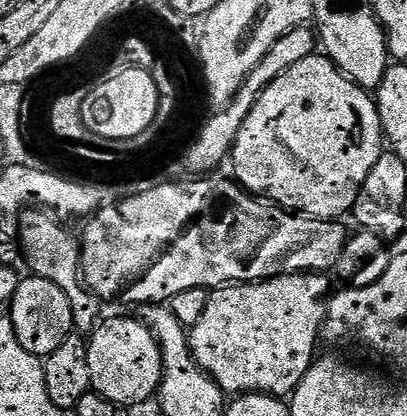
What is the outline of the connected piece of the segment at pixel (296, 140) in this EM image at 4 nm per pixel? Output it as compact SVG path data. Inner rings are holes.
M314 52L311 56L307 56L307 60L299 60L299 64L287 68L287 72L283 72L278 78L271 80L271 84L267 84L267 88L263 88L259 100L255 100L255 106L251 108L251 112L247 112L247 120L243 120L243 128L239 128L239 136L235 140L231 151L234 174L232 174L232 177L250 195L260 196L262 199L268 200L272 205L280 206L283 210L310 218L337 220L342 217L340 214L348 215L352 211L355 196L359 196L359 192L363 188L363 180L367 180L371 168L375 168L375 160L381 158L383 153L381 142L383 146L381 117L377 111L376 101L371 97L370 91L362 90L330 58L326 58L324 53Z

